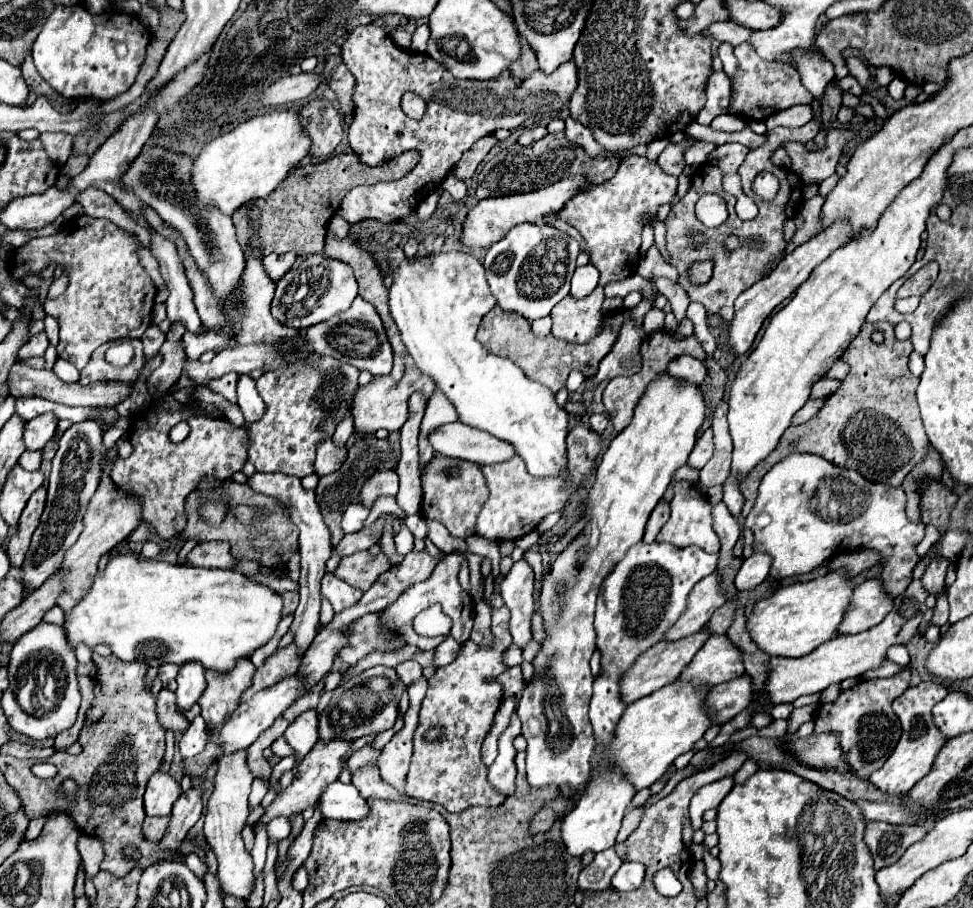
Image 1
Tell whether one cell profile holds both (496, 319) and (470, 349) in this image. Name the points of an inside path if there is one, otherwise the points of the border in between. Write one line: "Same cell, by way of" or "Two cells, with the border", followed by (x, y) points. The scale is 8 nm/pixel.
Two cells, with the border (497, 305), (486, 316), (483, 316), (476, 333), (476, 339), (483, 346), (486, 346), (491, 351), (491, 354), (510, 358), (513, 361)

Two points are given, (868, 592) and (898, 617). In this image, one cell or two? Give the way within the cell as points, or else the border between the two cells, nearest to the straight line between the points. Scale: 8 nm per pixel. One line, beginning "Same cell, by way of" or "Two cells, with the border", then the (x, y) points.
Two cells, with the border (838, 634), (856, 634), (877, 626), (895, 607), (894, 597)

